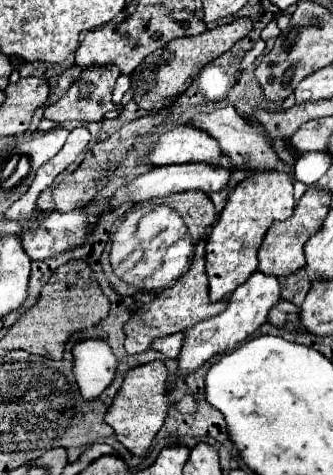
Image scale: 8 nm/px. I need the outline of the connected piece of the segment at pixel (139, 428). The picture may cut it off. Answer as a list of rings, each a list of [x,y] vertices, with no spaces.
[[[151,361],[127,371],[121,389],[117,391],[111,407],[107,409],[105,423],[113,427],[117,441],[121,441],[133,455],[143,457],[149,451],[153,437],[161,429],[169,409],[165,391],[167,391],[167,369],[163,361]]]

